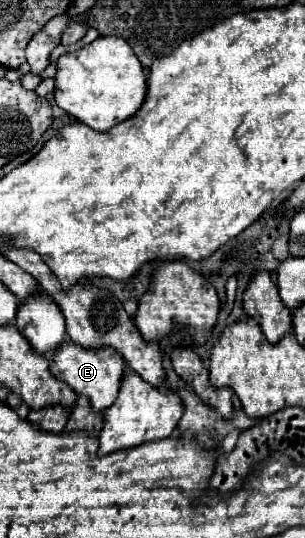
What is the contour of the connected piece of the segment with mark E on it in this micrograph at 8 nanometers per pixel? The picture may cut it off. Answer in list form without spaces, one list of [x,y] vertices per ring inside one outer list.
[[[66,339],[50,361],[50,371],[56,379],[68,383],[76,395],[84,395],[90,401],[90,407],[96,413],[102,413],[118,397],[122,377],[124,377],[124,359],[110,347],[100,351],[88,351]]]

